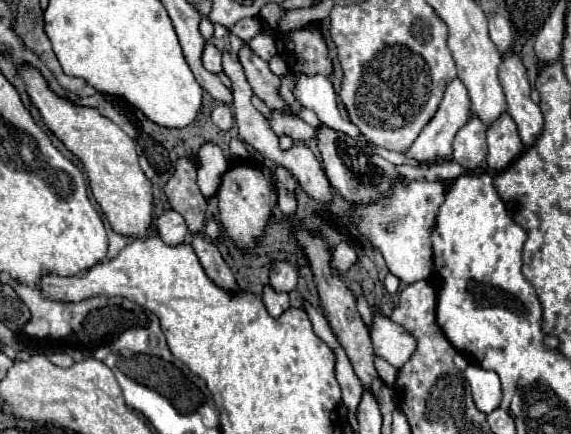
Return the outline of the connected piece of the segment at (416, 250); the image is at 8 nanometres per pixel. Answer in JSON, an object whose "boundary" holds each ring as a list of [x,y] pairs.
{"boundary":[[[412,181],[406,187],[396,185],[394,193],[380,203],[368,207],[354,205],[354,223],[384,255],[388,269],[404,283],[416,283],[432,275],[432,241],[430,231],[440,203],[444,201],[444,185],[428,181]]]}

